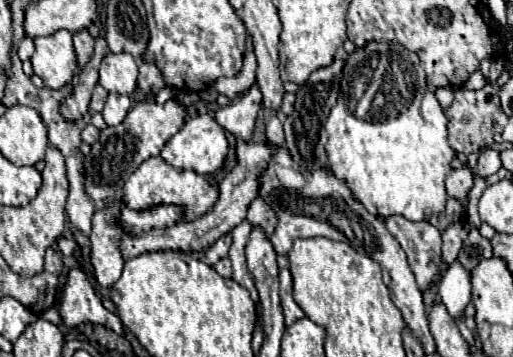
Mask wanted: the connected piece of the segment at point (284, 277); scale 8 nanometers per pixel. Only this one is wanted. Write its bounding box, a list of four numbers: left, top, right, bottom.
[279,268,303,324]

